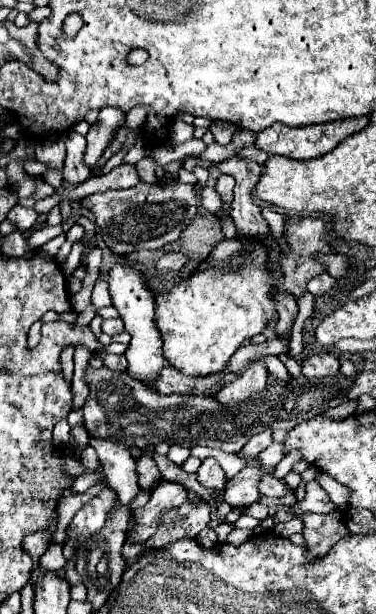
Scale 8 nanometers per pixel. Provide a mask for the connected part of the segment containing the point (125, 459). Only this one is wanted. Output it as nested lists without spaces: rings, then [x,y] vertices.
[[[89,437],[89,445],[97,451],[107,485],[115,489],[123,505],[129,505],[139,493],[137,463],[131,457],[129,449],[123,445],[115,445],[113,441],[107,441],[101,437]]]

